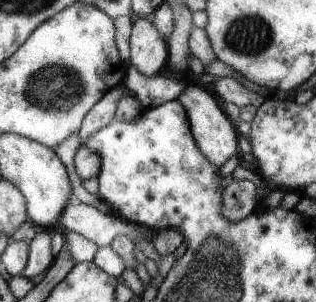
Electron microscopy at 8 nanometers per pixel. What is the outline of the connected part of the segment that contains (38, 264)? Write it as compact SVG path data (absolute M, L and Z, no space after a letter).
M37 230L35 237L29 242L29 252L27 266L22 275L27 279L43 274L55 260L55 255L51 248L51 231Z

